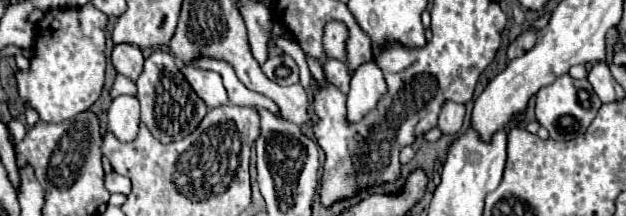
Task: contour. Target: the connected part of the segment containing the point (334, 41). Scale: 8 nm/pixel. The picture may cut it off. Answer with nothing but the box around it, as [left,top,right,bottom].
[323,20,349,62]

